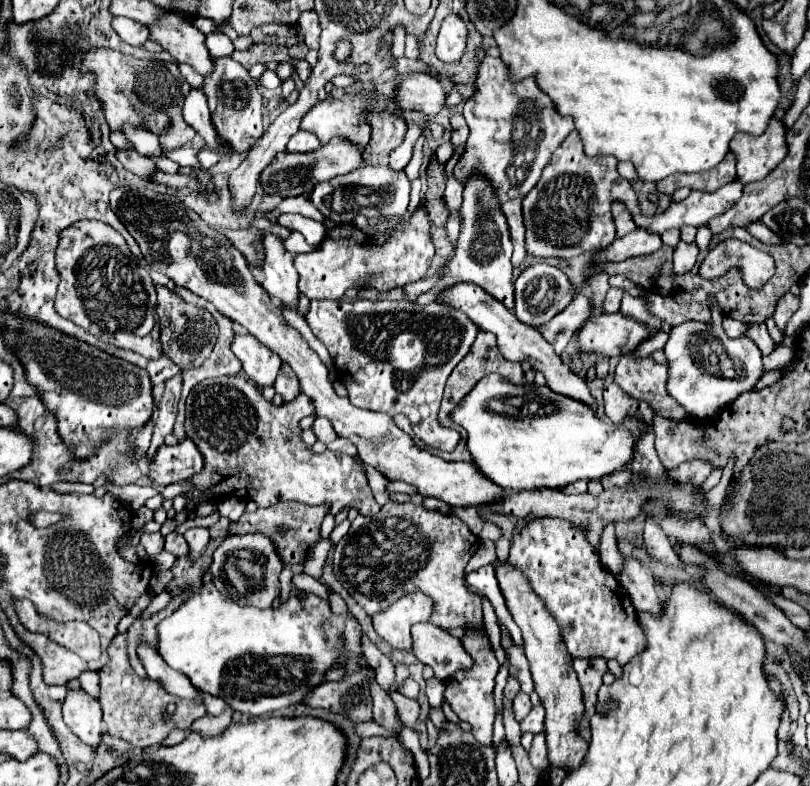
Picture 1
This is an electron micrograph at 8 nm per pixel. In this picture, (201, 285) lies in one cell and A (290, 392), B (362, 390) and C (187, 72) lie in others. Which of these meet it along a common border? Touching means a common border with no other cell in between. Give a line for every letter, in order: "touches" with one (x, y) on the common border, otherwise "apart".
A: touches (295, 374)
B: touches (368, 409)
C: apart

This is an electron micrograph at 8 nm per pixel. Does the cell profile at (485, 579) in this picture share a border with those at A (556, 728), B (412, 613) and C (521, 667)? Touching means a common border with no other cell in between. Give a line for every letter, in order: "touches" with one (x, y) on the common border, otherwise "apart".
A: touches (505, 601)
B: apart
C: touches (505, 627)

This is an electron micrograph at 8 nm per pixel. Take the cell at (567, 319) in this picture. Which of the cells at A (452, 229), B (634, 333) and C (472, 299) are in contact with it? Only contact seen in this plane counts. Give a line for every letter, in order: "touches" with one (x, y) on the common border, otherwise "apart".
A: apart
B: touches (585, 320)
C: touches (547, 342)

